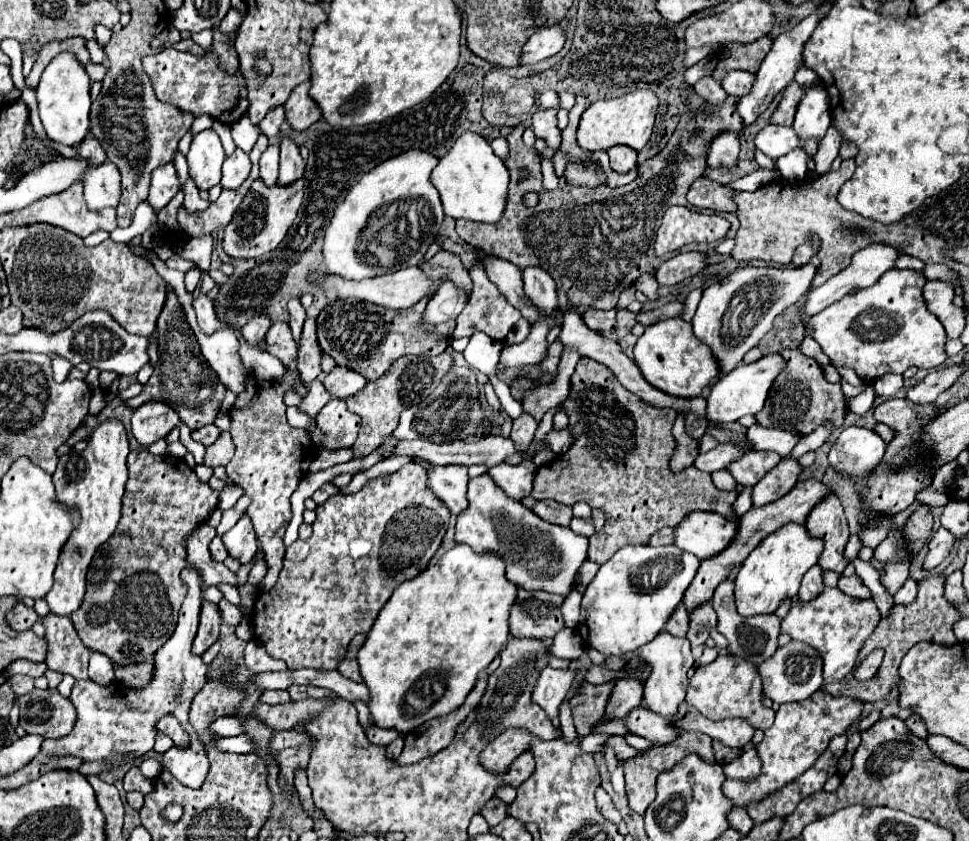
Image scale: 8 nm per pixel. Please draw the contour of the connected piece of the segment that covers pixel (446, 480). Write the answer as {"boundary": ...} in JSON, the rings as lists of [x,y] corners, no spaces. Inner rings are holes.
{"boundary":[[[433,466],[429,472],[431,490],[445,502],[451,514],[467,510],[467,466]]]}

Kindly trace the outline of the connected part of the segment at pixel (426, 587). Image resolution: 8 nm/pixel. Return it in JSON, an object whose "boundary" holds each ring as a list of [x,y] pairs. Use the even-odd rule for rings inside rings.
{"boundary":[[[457,544],[437,564],[429,566],[413,580],[407,580],[399,588],[395,588],[393,596],[381,608],[377,620],[367,632],[363,646],[357,652],[359,672],[363,676],[365,686],[369,688],[367,706],[371,724],[379,728],[395,728],[399,734],[409,734],[427,720],[457,710],[465,702],[467,694],[473,690],[479,672],[491,664],[491,660],[499,654],[501,644],[505,644],[509,638],[507,616],[511,604],[515,602],[515,592],[517,586],[505,578],[503,560],[499,560],[499,556],[479,556],[465,544]],[[421,678],[435,678],[443,684],[445,690],[443,696],[433,706],[429,706],[427,712],[411,716],[405,706],[405,694]]]}

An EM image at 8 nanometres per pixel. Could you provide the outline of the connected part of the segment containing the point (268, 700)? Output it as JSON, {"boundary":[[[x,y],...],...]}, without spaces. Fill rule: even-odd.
{"boundary":[[[265,690],[263,692],[263,696],[261,696],[261,702],[263,704],[285,704],[285,702],[289,702],[291,698],[289,698],[289,694],[287,694],[287,690]]]}

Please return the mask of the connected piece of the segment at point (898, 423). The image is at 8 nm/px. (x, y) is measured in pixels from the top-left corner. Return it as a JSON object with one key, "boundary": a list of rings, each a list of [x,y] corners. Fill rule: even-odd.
{"boundary":[[[891,398],[883,404],[879,404],[873,410],[875,420],[881,424],[887,424],[889,428],[893,428],[897,432],[893,442],[887,446],[883,458],[891,460],[891,456],[895,456],[895,452],[899,452],[899,448],[905,448],[907,444],[915,444],[915,440],[919,440],[919,428],[923,428],[923,424],[927,424],[927,420],[931,420],[929,418],[931,414],[933,414],[931,404],[917,406],[907,398]]]}

